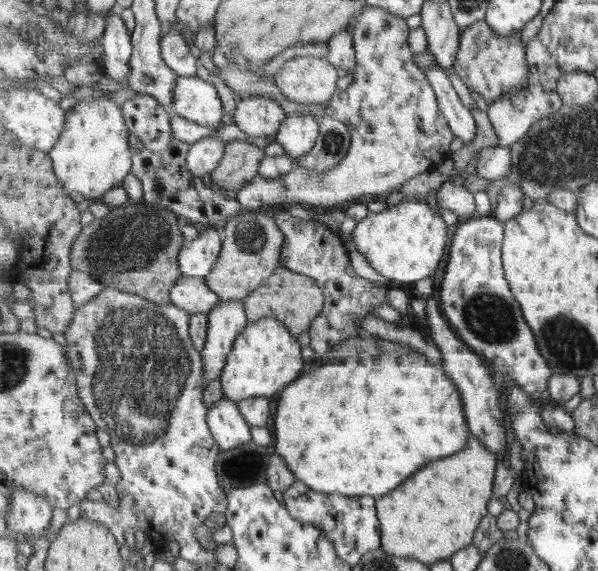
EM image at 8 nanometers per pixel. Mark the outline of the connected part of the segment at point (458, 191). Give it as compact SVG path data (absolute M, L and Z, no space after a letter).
M445 182L433 195L433 204L438 210L445 208L455 212L460 221L477 216L473 193L457 182Z

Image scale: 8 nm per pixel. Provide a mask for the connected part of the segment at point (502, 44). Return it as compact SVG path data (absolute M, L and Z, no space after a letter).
M486 19L477 21L462 31L461 47L457 51L453 67L467 88L480 94L489 105L517 86L521 87L520 94L524 94L529 73L532 72L532 67L527 62L527 44L521 42L517 34L509 37L497 34Z

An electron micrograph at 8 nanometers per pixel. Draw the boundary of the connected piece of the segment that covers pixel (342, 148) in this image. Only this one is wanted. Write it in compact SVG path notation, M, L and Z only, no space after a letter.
M326 115L320 119L321 134L313 150L299 158L297 166L329 172L347 156L352 143L349 127L341 119Z

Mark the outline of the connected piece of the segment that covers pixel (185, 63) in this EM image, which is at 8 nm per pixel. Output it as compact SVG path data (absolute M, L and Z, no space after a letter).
M179 26L169 28L161 38L162 56L178 76L195 76L197 58L191 54Z

